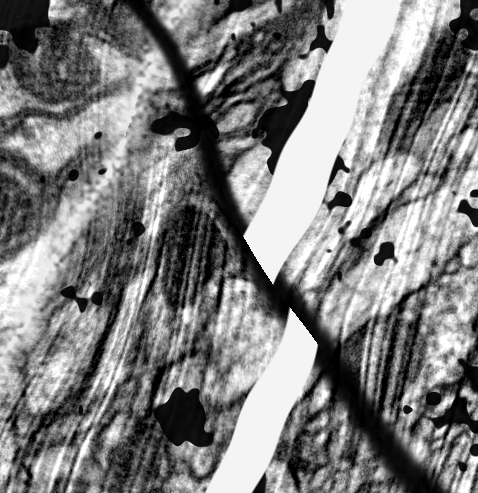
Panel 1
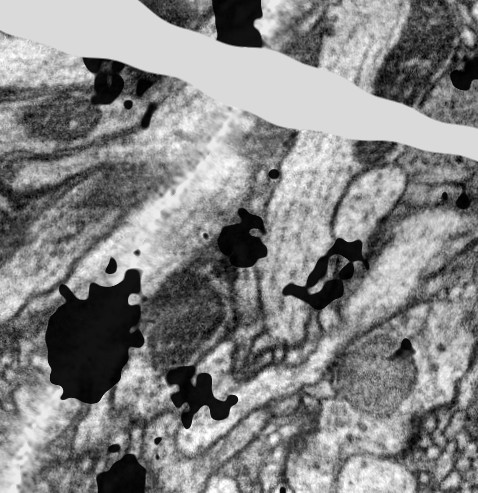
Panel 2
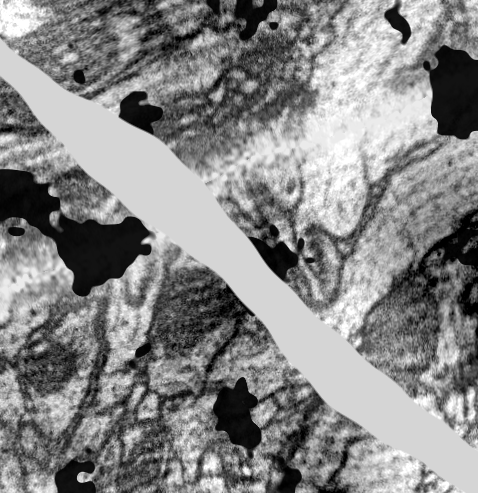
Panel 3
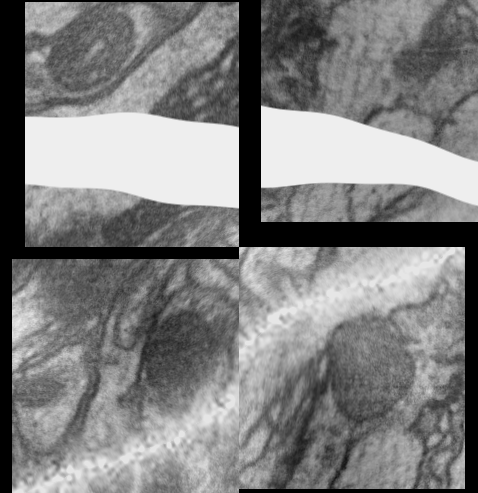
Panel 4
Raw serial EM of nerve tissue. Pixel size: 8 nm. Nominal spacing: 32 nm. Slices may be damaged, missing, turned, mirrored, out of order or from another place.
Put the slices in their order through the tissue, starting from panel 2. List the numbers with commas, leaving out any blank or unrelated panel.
2, 1, 4, 3

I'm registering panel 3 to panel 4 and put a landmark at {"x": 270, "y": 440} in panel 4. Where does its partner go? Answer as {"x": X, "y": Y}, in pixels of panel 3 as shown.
{"x": 274, "y": 416}

